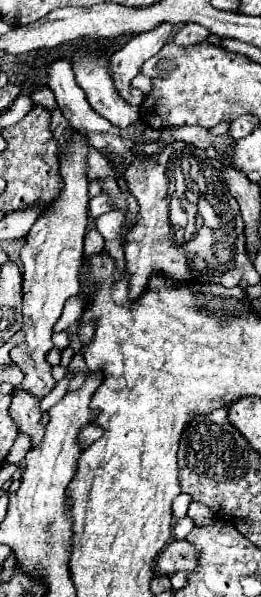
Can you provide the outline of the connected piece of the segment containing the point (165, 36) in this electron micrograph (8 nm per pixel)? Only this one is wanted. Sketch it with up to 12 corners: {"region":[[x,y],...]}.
{"region":[[175,24],[135,34],[113,52],[113,80],[125,100],[141,104],[131,88],[145,60],[173,36]]}

